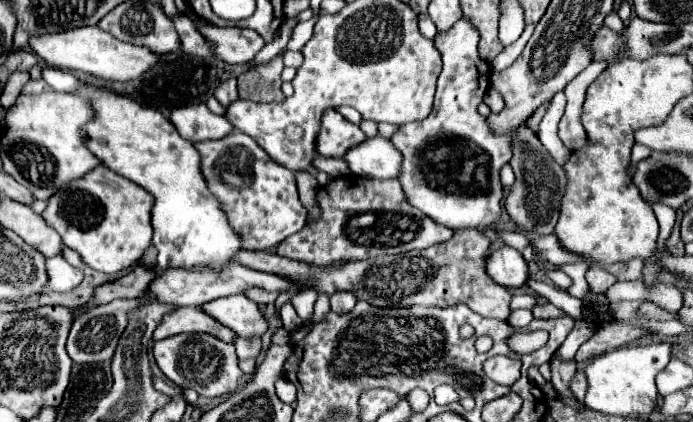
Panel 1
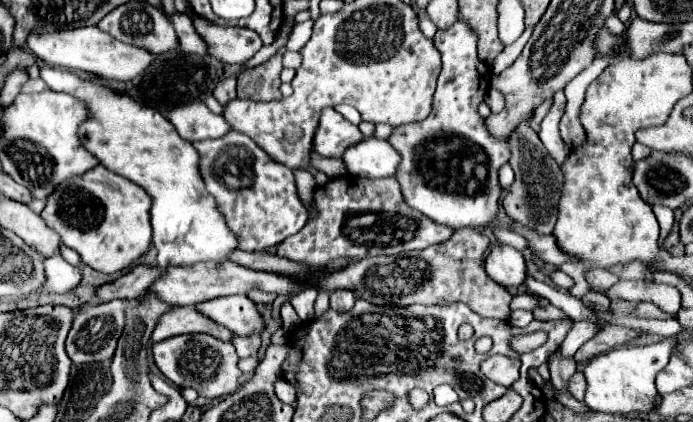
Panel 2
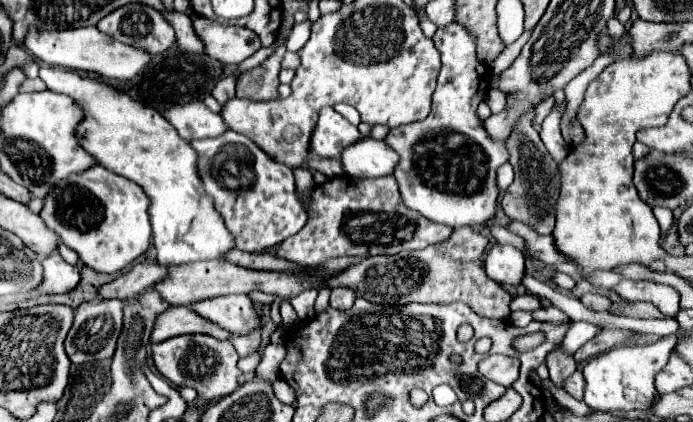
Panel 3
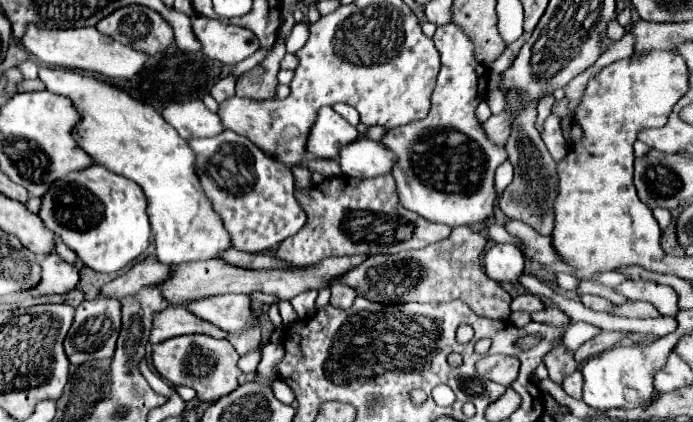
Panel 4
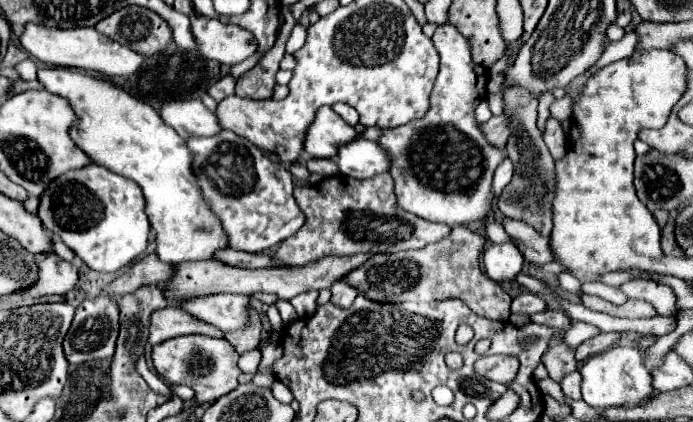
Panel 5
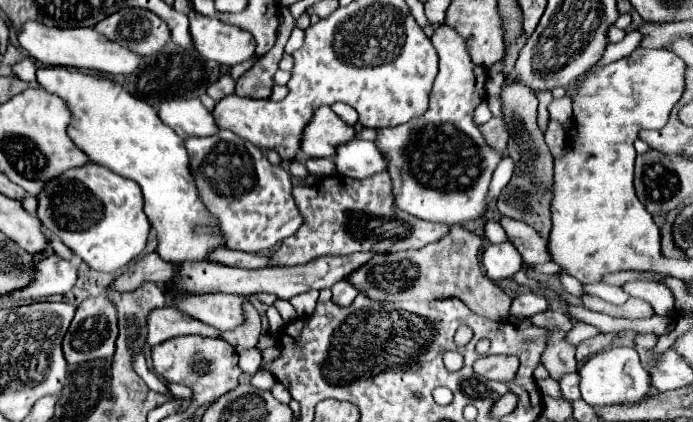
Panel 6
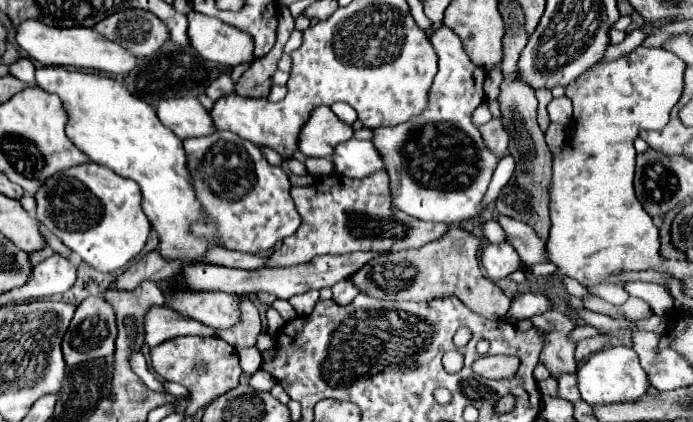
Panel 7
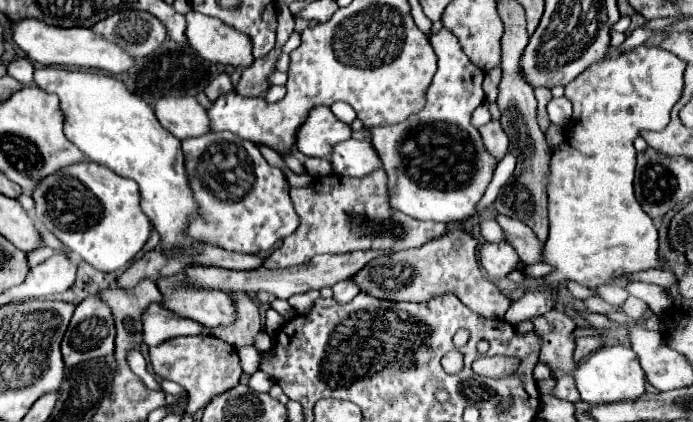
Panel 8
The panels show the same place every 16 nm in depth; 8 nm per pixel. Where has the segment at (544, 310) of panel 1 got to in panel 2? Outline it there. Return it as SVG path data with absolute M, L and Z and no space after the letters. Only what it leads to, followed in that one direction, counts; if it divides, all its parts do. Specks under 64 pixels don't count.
M552 304L534 308L532 314L534 314L536 320L560 320L560 318L564 318L564 312L560 312L560 310L558 310L556 306L552 306Z

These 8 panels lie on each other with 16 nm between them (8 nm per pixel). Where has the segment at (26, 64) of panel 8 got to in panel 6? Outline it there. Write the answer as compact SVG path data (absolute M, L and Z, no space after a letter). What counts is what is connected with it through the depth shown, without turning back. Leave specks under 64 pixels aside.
M26 58L26 60L18 62L18 64L14 64L12 70L18 74L20 80L32 82L32 80L36 80L36 70L38 70L38 66L36 66L36 62L34 62L32 58Z

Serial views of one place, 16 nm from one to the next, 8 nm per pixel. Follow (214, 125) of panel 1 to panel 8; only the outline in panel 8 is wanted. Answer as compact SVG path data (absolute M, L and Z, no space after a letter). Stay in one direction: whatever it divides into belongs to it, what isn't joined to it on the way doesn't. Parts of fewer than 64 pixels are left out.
M166 96L154 102L156 116L180 140L212 132L206 108L192 96Z

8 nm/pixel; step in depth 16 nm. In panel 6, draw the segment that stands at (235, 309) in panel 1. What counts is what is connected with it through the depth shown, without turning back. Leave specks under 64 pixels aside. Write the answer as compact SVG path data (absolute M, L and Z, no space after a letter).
M202 294L184 296L172 304L196 320L202 320L218 330L228 330L244 324L244 300L248 298L236 294Z

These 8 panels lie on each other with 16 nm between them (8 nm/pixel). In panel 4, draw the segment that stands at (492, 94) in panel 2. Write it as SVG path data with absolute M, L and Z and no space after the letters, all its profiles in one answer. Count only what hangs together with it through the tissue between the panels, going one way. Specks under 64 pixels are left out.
M492 90L492 92L488 92L488 96L486 96L486 102L488 102L488 106L490 106L492 114L498 114L500 110L504 110L504 108L506 108L504 92L500 92L500 90Z

